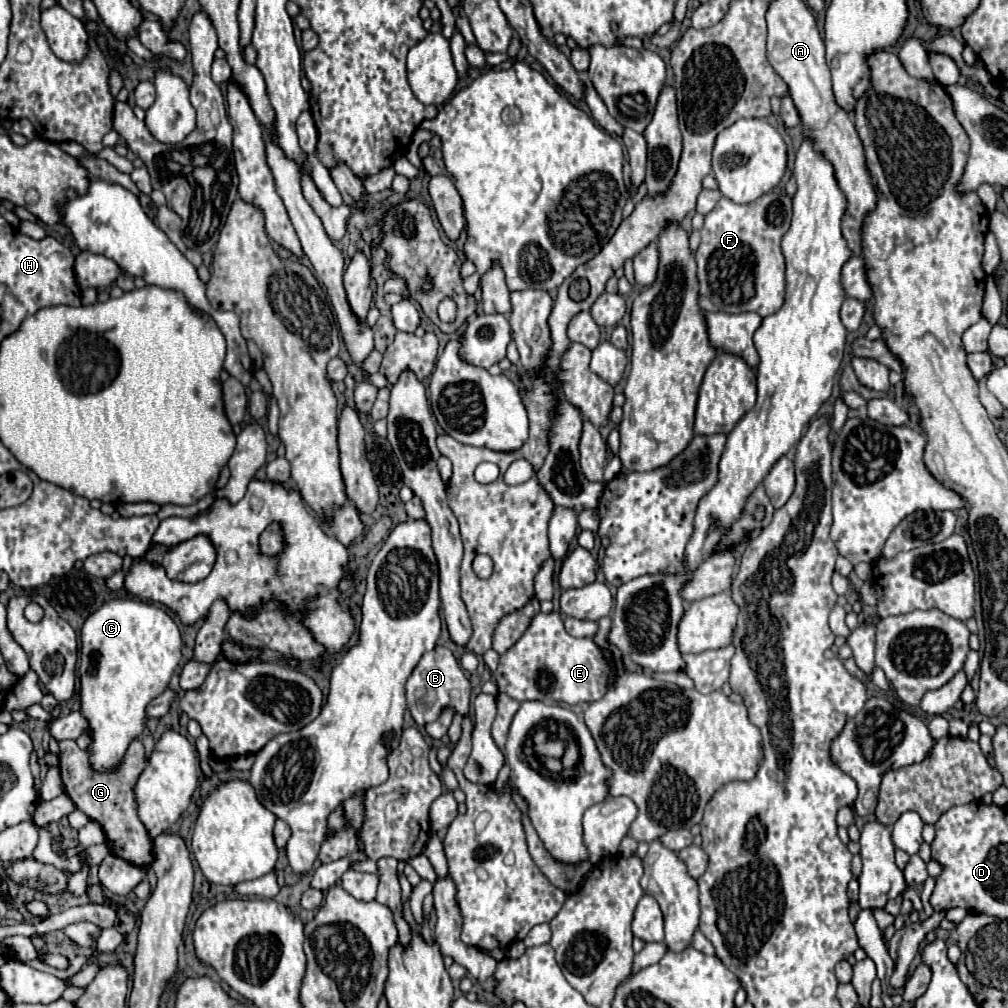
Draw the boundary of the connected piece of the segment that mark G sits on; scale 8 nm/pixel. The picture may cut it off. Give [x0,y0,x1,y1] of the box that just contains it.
[60,740,154,866]

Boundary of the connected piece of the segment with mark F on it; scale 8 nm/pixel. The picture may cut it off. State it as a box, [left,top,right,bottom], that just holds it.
[696,192,792,318]

